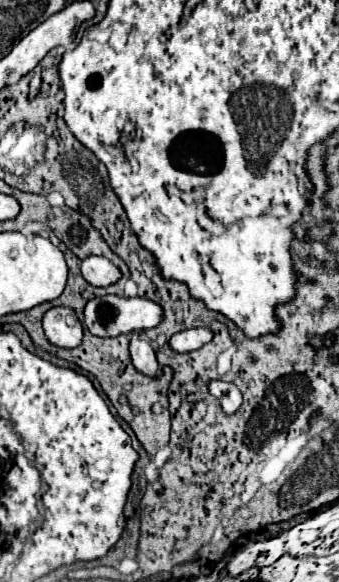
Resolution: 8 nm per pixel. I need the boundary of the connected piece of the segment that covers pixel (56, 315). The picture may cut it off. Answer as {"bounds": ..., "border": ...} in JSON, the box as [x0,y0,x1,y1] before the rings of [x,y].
{"bounds":[43,306,83,348],"border":[[[65,306],[49,308],[43,316],[43,330],[51,344],[59,348],[77,348],[83,338],[81,322],[75,312]]]}

